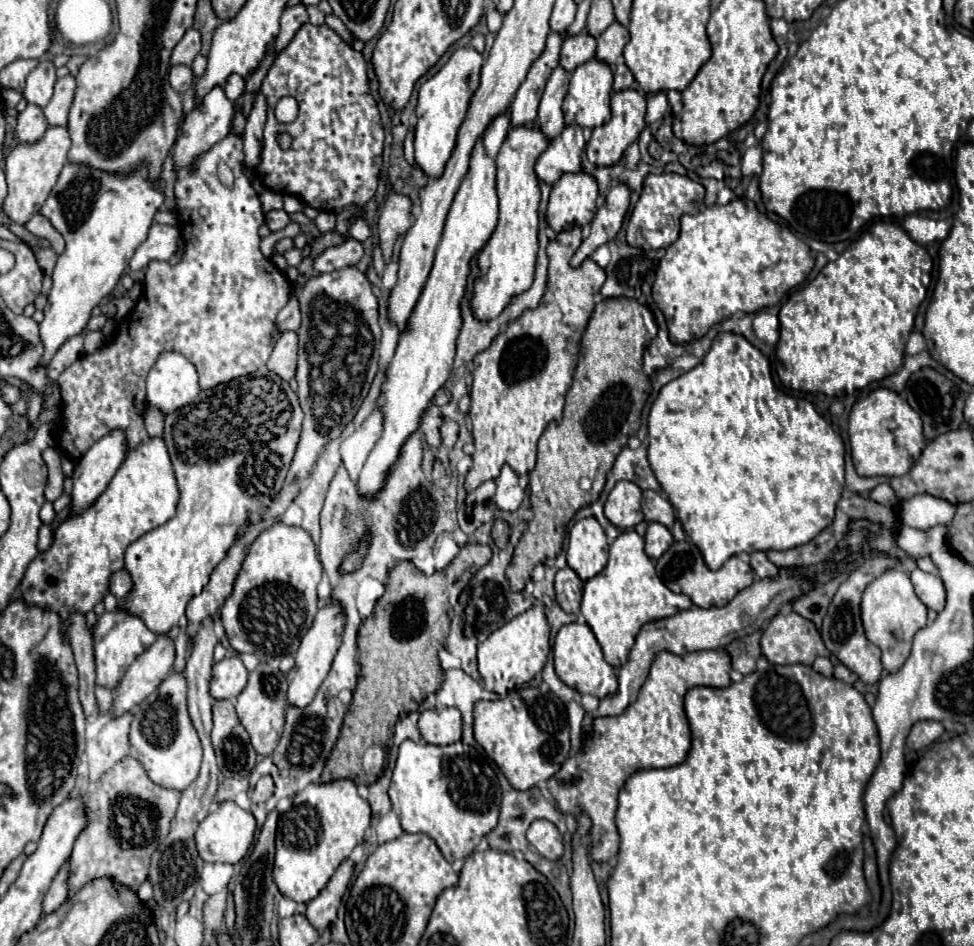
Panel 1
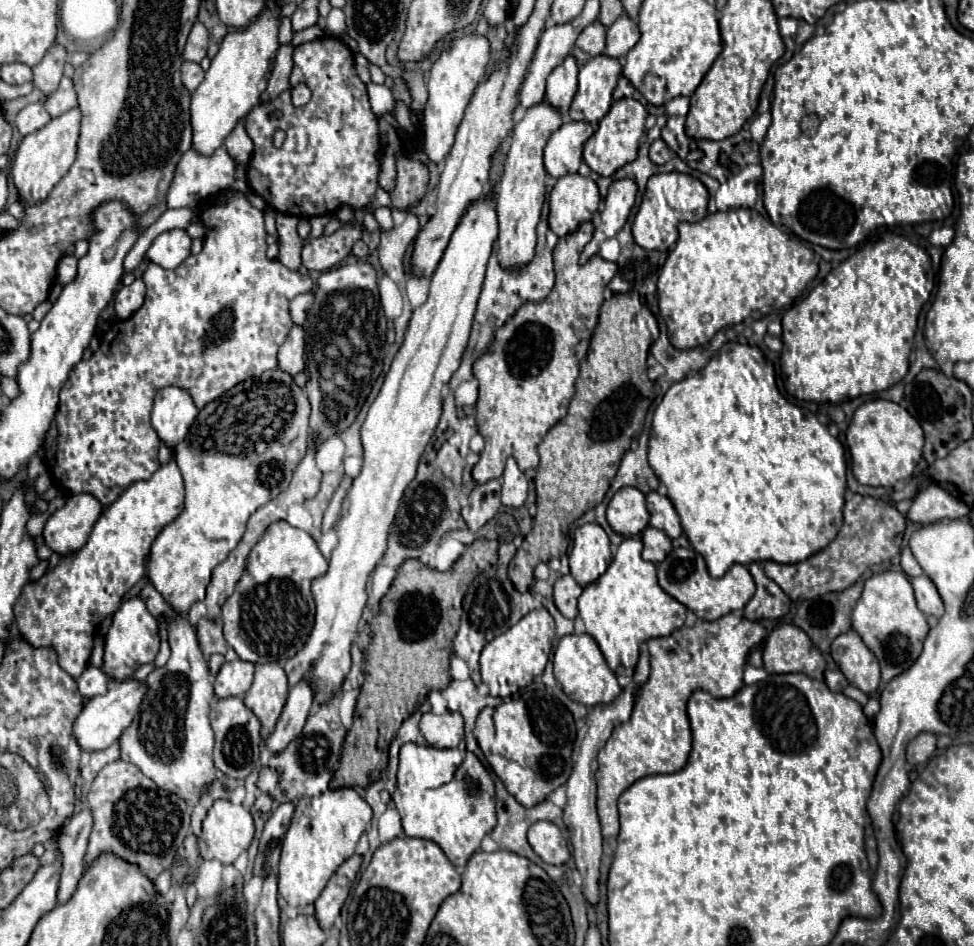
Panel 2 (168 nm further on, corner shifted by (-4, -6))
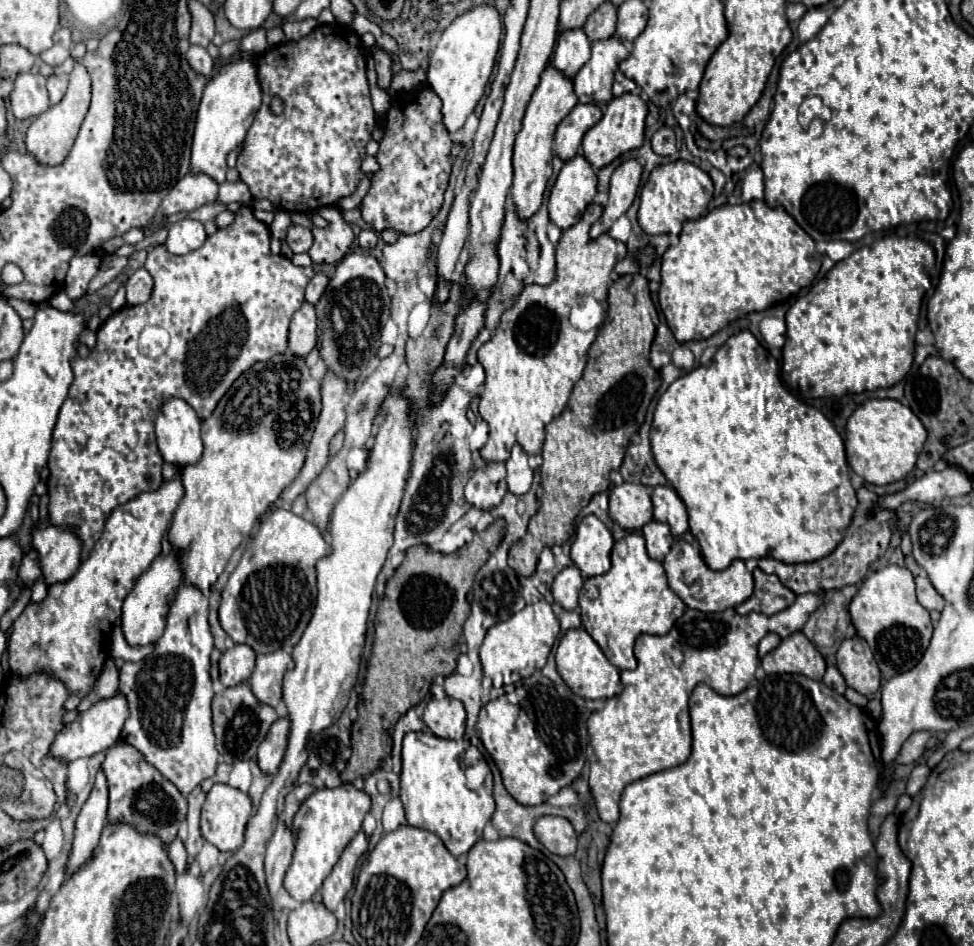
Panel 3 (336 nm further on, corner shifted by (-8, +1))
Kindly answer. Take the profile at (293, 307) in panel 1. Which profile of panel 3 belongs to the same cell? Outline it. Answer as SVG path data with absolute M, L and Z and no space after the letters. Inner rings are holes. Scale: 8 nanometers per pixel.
M317 273L311 281L309 281L309 285L307 285L307 291L305 291L305 299L309 301L309 303L317 303L319 301L319 297L323 295L323 291L325 291L325 287L329 285L329 277L325 275L325 273Z

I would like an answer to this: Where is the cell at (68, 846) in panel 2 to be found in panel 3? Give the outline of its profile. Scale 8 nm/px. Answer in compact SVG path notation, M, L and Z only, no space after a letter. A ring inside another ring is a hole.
M103 769L97 771L97 779L93 785L93 791L89 799L85 801L77 823L75 823L75 839L71 857L67 861L67 873L75 873L87 859L91 859L91 851L99 843L99 835L107 823L107 805L109 805L109 789L107 789L107 777Z

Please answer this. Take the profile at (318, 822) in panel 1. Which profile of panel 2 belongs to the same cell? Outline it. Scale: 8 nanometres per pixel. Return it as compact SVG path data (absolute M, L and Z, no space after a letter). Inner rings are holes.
M337 788L315 798L301 798L295 804L291 826L283 838L279 896L283 896L285 902L295 908L313 904L335 870L355 854L355 846L371 818L371 806L353 788Z

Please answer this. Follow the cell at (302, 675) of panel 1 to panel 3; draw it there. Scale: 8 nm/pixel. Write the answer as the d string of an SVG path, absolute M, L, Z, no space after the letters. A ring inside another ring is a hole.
M287 717L275 721L259 745L257 765L265 775L275 775L275 767L279 767L279 759L283 759L283 743L287 743Z

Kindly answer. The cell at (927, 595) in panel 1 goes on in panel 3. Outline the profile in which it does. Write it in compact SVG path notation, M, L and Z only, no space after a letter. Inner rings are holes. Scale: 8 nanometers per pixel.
M921 571L921 573L915 577L915 581L917 581L917 601L919 601L927 611L933 611L933 609L943 611L945 601L943 601L943 597L935 591L935 587L931 585L931 581L927 579L927 573Z

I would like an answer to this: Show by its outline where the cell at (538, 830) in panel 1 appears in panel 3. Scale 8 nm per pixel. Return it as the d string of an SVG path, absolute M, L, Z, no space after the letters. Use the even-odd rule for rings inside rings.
M541 817L535 823L535 837L555 855L573 855L577 849L577 833L565 817Z

